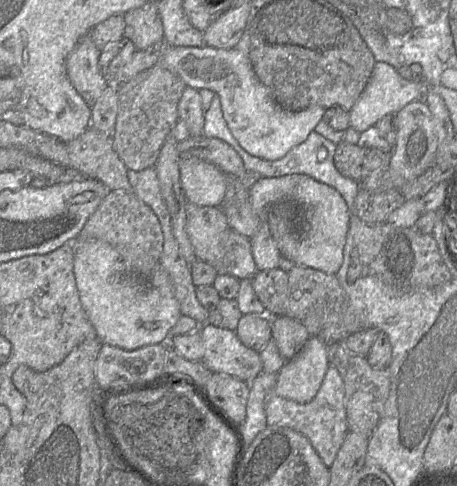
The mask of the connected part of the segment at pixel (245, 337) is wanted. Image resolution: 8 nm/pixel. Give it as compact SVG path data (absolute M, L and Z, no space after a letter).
M245 314L239 319L235 333L246 347L260 353L272 339L270 318L267 315Z

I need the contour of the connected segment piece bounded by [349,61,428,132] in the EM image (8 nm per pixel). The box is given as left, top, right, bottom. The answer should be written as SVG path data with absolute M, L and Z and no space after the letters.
M376 62L372 75L358 100L349 110L350 127L363 132L387 114L396 114L412 101L424 100L428 91L423 82L403 78L397 68L386 63Z

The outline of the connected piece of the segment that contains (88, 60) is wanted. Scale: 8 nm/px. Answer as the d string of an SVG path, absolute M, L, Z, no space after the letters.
M85 35L66 58L67 76L86 103L92 106L108 87L108 80L99 66L101 51Z

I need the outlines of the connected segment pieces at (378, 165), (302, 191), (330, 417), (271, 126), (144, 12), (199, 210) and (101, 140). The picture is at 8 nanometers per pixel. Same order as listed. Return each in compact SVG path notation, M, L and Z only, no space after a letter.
M344 140L337 144L334 164L340 174L359 183L372 172L389 167L392 152L378 148L361 147L358 144L348 143Z
M291 174L284 177L260 178L250 189L252 209L261 220L267 220L269 209L277 202L292 199L305 205L310 213L310 228L302 241L283 237L277 242L281 256L293 265L310 267L329 274L336 274L343 262L343 252L349 231L352 210L342 195L333 187L317 182L304 174Z
M333 365L327 369L316 396L307 403L298 403L270 394L265 405L267 425L291 428L304 435L322 462L330 468L348 432L344 381Z
M169 46L157 65L176 74L187 86L217 93L224 119L235 139L247 153L262 159L279 159L305 141L323 119L326 110L313 106L301 111L289 111L279 106L269 88L256 76L248 54L236 48Z
M148 1L142 7L126 12L123 18L124 37L132 41L136 50L144 50L164 39L157 3Z
M186 201L187 234L197 260L212 265L219 274L228 274L224 265L222 234L228 229L220 207L198 206Z
M89 126L77 138L65 144L70 167L86 177L102 182L110 191L132 192L127 178L127 168L113 147L113 135Z

